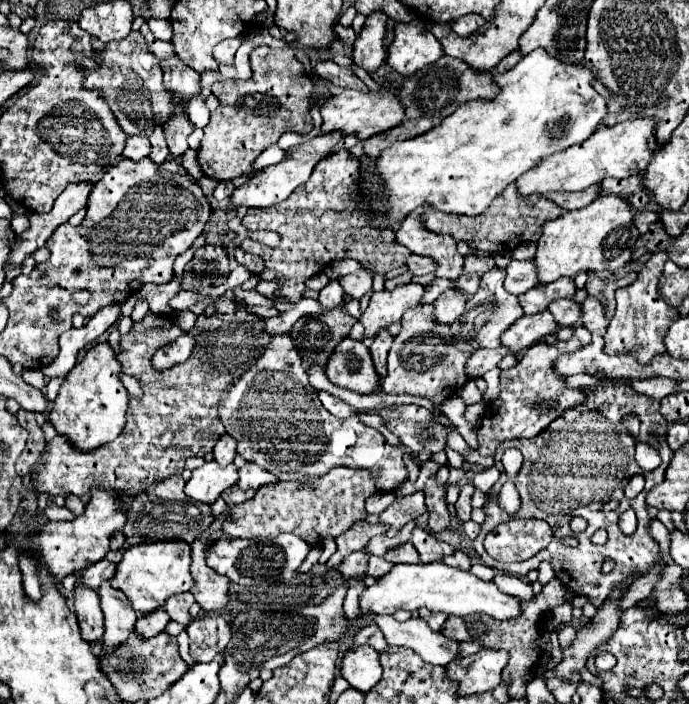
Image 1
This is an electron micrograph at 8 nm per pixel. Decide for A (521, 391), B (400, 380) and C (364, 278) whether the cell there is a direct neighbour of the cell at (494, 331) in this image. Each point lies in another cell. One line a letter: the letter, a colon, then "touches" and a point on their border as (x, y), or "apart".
A: apart
B: touches (458, 348)
C: apart

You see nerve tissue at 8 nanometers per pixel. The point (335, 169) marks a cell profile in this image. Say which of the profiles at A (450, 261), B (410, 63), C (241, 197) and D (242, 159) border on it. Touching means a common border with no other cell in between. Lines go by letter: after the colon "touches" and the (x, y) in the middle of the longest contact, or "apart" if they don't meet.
A: touches (395, 238)
B: apart
C: touches (294, 190)
D: apart

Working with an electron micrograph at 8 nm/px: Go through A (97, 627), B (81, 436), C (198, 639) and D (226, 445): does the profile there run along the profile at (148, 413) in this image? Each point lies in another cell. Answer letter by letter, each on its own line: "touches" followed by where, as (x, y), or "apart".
A: apart
B: touches (102, 444)
C: apart
D: touches (216, 440)

